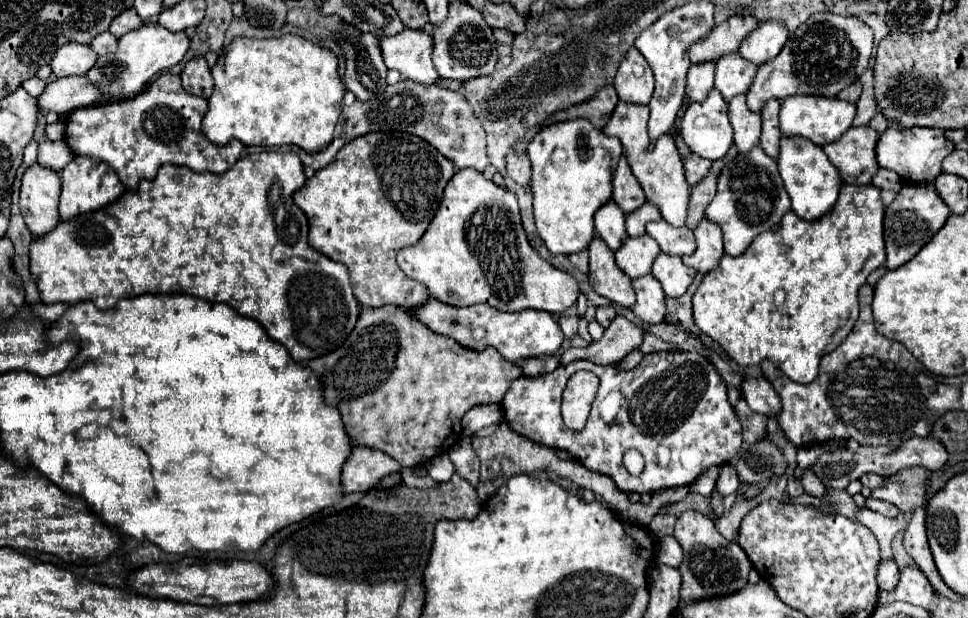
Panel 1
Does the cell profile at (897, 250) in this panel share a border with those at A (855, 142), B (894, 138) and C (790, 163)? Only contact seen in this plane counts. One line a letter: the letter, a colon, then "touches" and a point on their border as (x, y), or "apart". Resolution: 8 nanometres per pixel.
A: apart
B: touches (917, 183)
C: apart

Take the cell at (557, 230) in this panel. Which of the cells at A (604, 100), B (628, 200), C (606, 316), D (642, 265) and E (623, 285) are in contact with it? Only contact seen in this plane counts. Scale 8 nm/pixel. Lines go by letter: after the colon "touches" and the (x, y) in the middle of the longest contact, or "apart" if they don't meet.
A: touches (581, 118)
B: touches (613, 177)
C: apart
D: apart
E: touches (591, 242)

